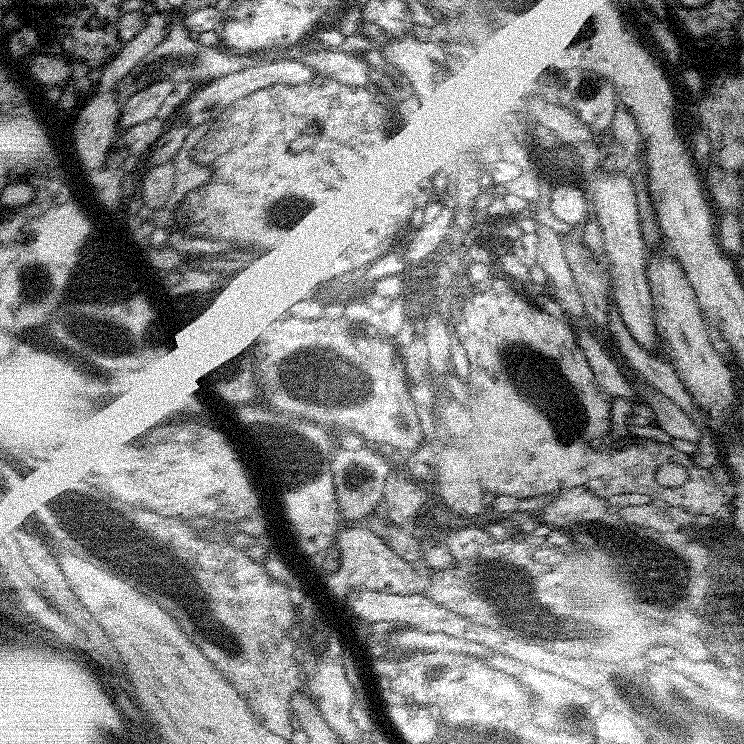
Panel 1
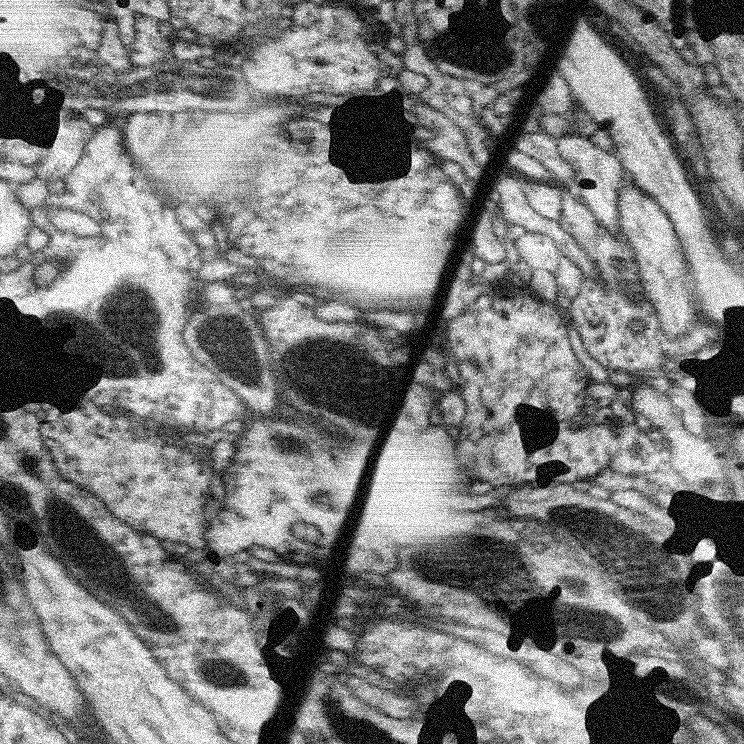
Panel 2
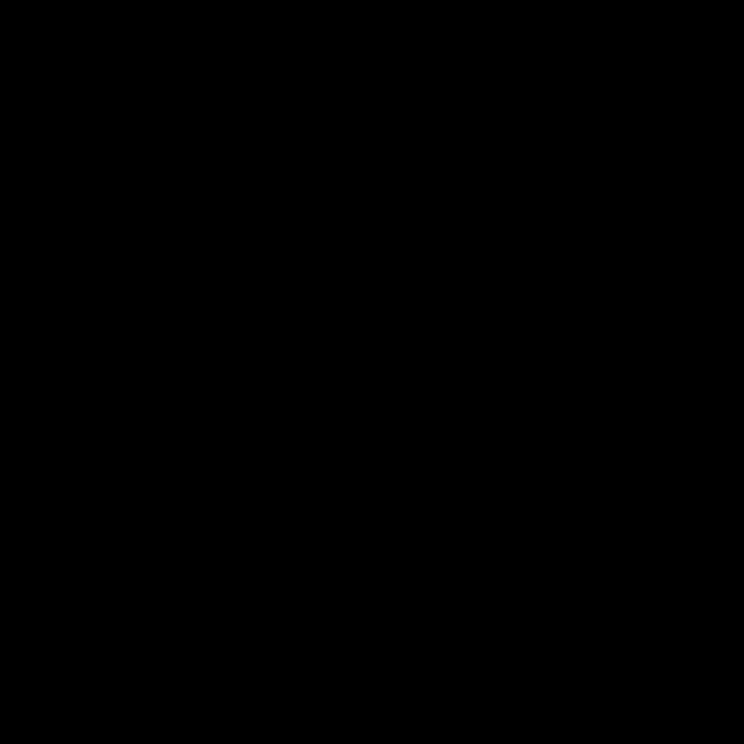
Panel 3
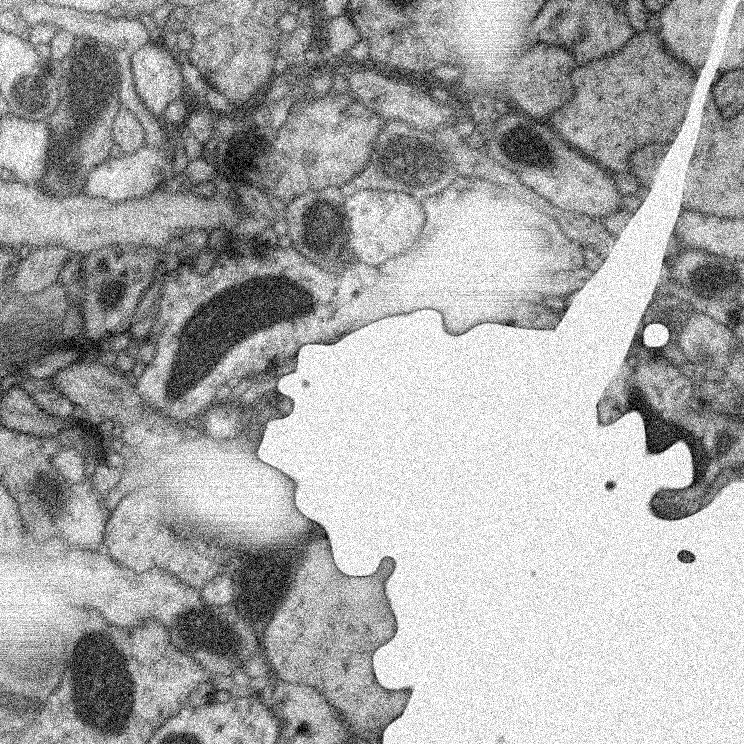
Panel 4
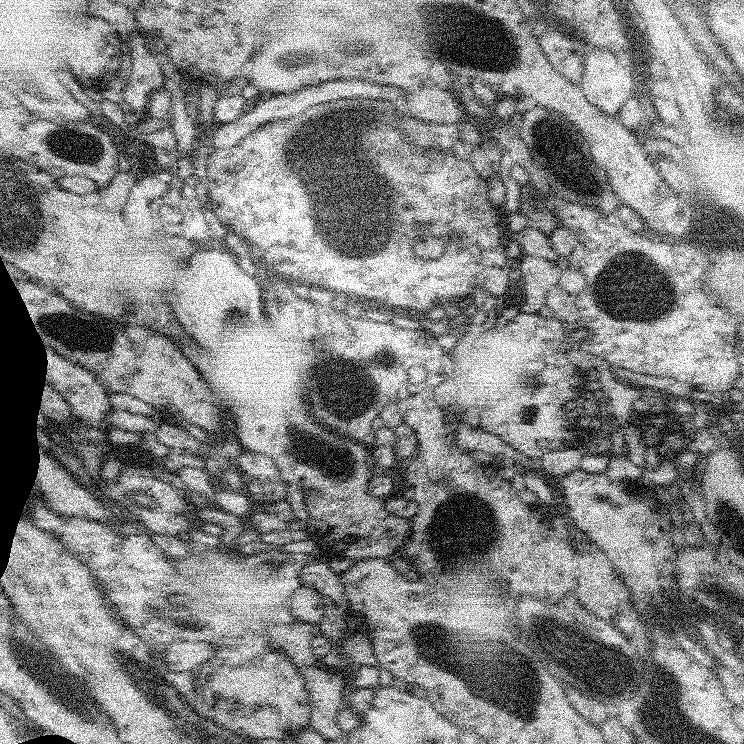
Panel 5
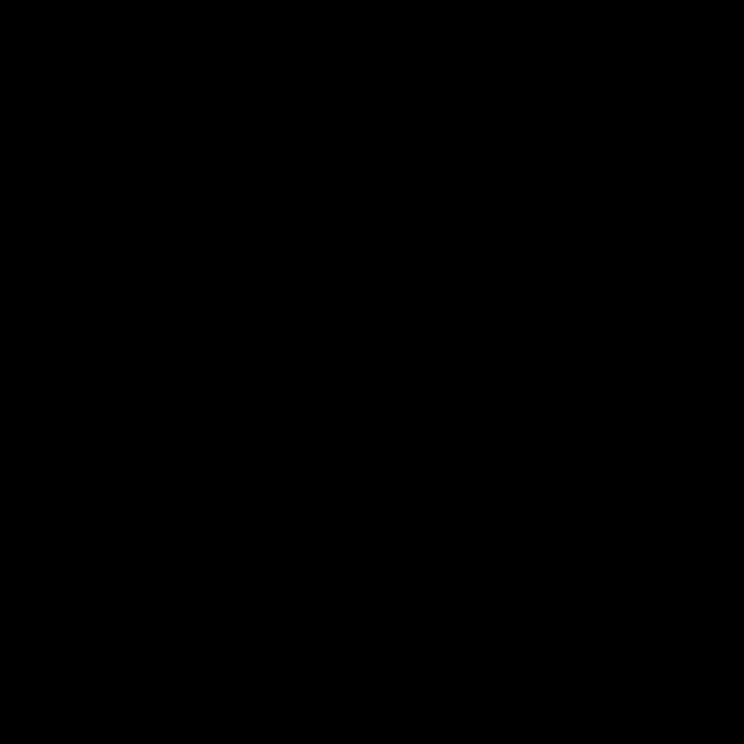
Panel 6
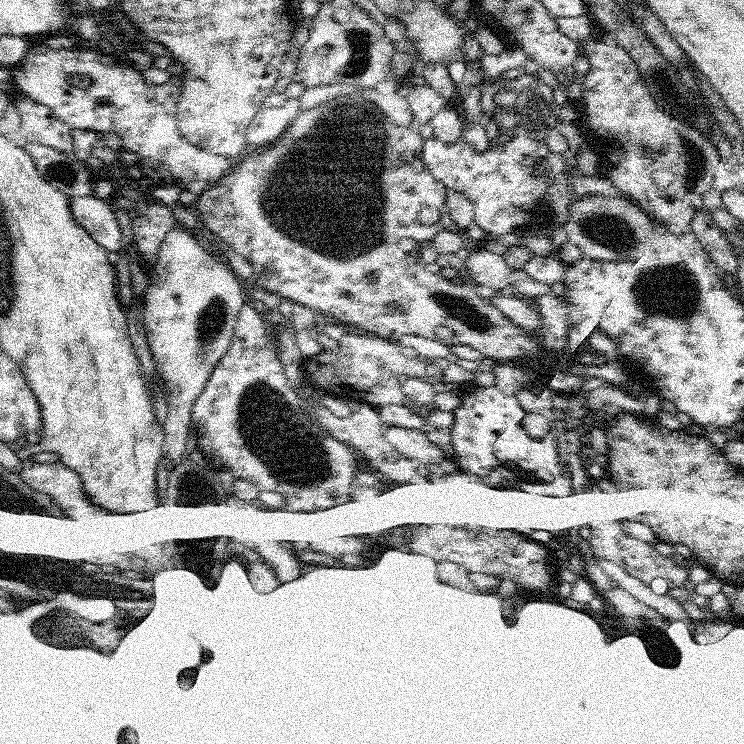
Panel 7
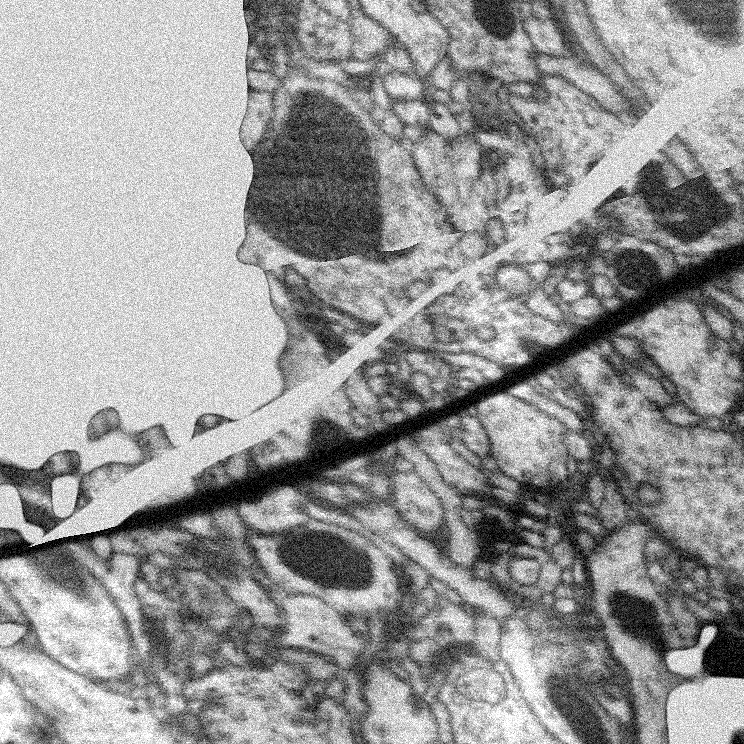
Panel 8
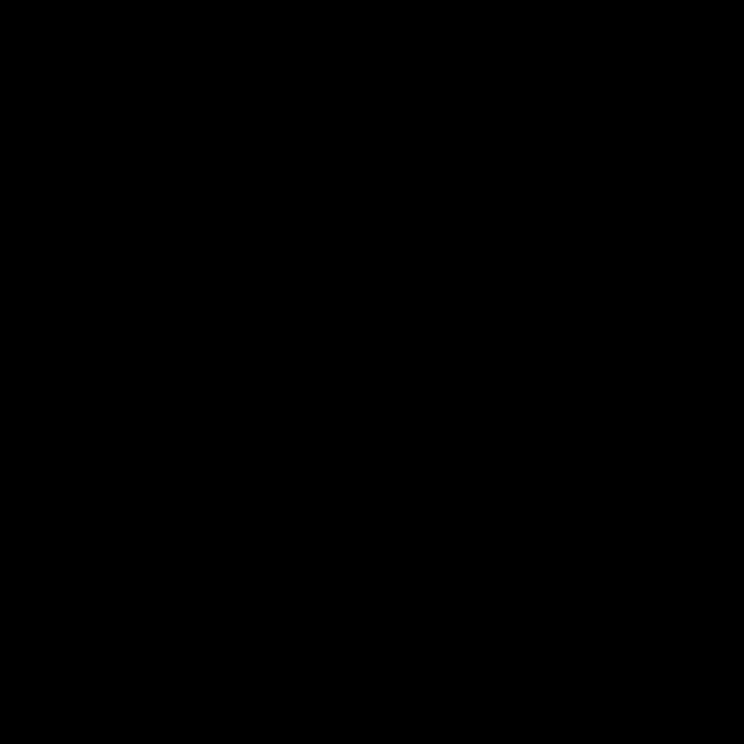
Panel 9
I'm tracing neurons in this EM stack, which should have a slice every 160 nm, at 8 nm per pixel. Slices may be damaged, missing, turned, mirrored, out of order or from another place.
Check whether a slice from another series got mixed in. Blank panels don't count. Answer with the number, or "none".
4

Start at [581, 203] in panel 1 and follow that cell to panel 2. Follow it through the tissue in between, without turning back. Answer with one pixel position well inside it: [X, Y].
[546, 197]

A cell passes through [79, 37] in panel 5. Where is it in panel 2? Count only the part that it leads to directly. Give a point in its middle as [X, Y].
[88, 24]

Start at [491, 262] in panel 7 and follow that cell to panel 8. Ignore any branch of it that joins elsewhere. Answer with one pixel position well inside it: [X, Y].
[514, 279]

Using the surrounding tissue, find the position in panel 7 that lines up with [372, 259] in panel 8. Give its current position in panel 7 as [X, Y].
[329, 255]

